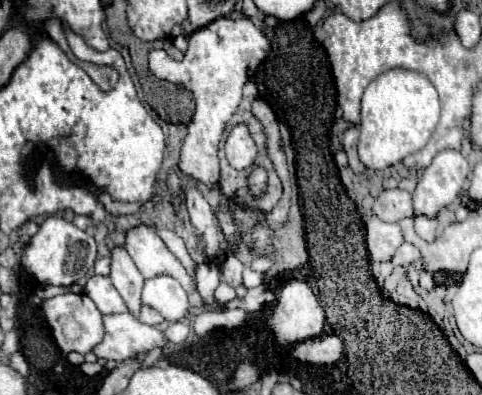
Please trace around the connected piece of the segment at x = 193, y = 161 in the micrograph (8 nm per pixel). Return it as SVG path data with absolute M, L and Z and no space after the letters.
M226 18L213 20L211 24L199 28L189 36L189 50L185 52L181 62L175 62L165 54L165 50L153 50L149 54L149 68L157 78L181 84L193 90L197 108L193 120L189 122L189 132L185 144L181 148L181 164L179 168L205 182L217 184L219 180L219 158L217 144L225 130L225 124L231 120L235 108L241 102L241 90L245 78L255 74L259 64L269 52L269 42L263 32L249 18Z

